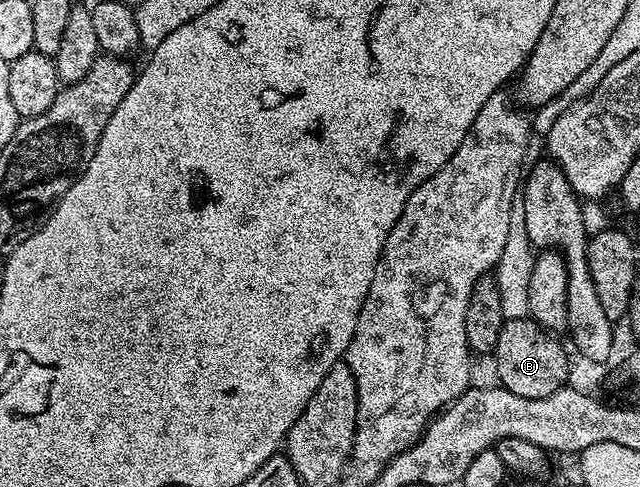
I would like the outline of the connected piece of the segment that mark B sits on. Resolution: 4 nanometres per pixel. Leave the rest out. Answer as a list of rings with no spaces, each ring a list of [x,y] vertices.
[[[531,318],[509,319],[504,322],[497,337],[493,352],[495,371],[499,374],[502,390],[517,393],[517,397],[549,397],[557,393],[568,382],[567,351],[568,348],[558,343],[556,336],[537,325]]]

